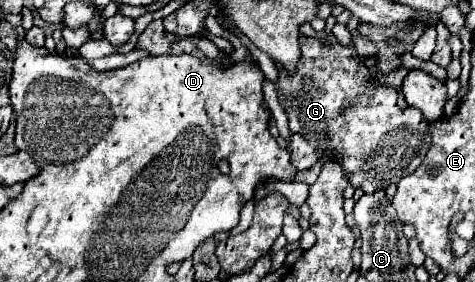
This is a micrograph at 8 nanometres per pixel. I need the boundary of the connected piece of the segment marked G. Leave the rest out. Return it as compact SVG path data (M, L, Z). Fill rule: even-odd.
M361 23L359 33L371 37L377 45L377 53L363 59L357 55L355 47L343 47L335 37L331 37L329 45L303 37L299 41L303 55L297 63L297 73L289 75L279 69L277 91L281 107L289 115L289 129L301 133L323 153L333 149L349 183L361 187L365 193L399 183L401 177L421 165L431 142L429 122L422 113L410 106L403 110L397 105L397 89L407 75L407 69L399 61L399 53L411 51L425 27L417 23L413 31L403 29L405 25L375 27ZM387 37L395 37L401 47L387 47Z

